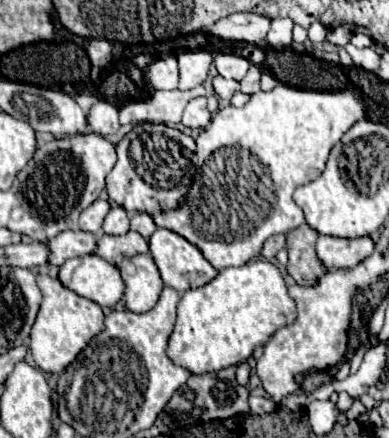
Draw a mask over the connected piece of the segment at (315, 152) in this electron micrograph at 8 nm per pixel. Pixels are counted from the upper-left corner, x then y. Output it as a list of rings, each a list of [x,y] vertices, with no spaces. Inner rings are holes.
[[[283,83],[267,93],[259,91],[251,95],[249,103],[239,109],[227,105],[213,115],[211,125],[195,139],[199,147],[199,163],[185,205],[153,219],[159,227],[167,227],[197,245],[213,267],[225,269],[231,265],[245,265],[261,253],[261,243],[265,243],[267,237],[289,233],[305,221],[301,207],[291,199],[295,187],[309,183],[323,173],[333,145],[339,143],[343,133],[363,117],[363,103],[353,91],[305,91]],[[253,157],[259,159],[261,179],[257,175],[257,165],[253,165]]]

